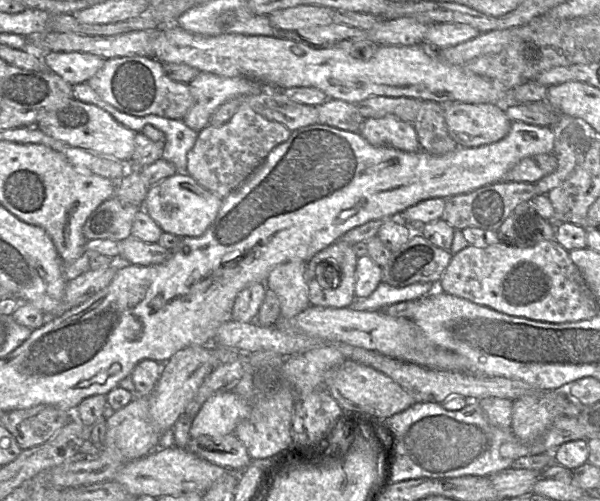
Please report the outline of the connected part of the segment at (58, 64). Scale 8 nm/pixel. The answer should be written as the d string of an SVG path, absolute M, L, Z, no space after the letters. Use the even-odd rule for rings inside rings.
M51 52L44 55L43 61L72 86L87 83L105 63L103 57L83 52Z

